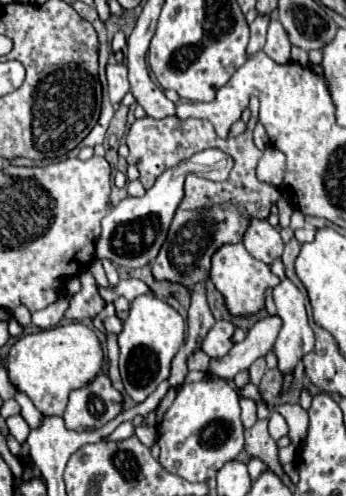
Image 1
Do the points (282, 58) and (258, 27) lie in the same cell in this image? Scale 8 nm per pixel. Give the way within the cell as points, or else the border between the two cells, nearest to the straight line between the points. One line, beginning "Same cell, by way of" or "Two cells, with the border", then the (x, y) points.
Two cells, with the border (263, 51), (263, 47), (267, 38), (269, 19)

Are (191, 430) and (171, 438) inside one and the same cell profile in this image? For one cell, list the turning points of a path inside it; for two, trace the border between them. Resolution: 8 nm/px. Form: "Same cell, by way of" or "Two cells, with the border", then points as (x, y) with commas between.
Same cell, by way of (181, 435)

